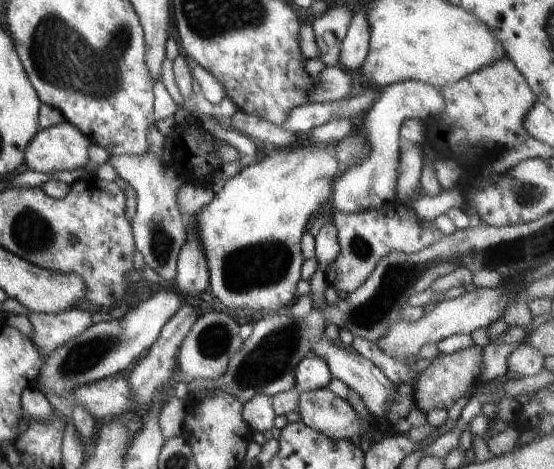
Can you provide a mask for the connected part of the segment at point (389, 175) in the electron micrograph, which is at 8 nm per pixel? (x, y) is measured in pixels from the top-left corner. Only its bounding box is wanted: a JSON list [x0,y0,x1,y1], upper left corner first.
[330,80,446,214]

